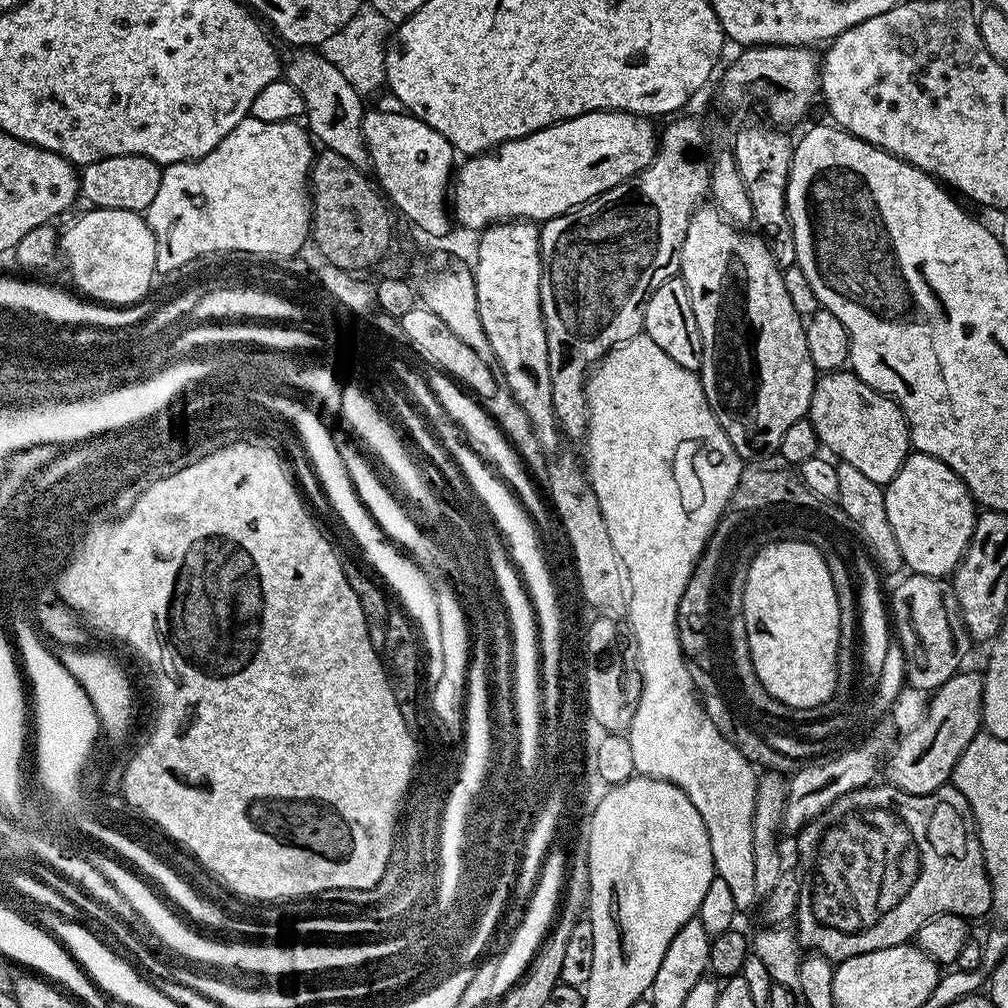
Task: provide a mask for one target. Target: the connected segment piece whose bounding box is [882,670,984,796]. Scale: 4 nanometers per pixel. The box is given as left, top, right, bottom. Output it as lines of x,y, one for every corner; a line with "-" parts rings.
961,670
931,693
924,717
901,738
882,764
882,776
892,787
906,794
921,796
945,787
966,746
982,732
982,690
984,677
979,671

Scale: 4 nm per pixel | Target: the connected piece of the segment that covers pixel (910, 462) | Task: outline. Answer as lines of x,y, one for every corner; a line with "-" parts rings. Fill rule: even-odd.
913,451
884,488
886,515
909,573
951,577
972,537
978,505
968,488
938,458

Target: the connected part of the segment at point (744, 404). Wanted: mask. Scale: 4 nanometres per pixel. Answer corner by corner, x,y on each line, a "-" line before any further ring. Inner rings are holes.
715,206
697,208
682,242
678,273
690,294
690,306
694,306
698,322
704,351
698,375
706,402
710,402
722,430
726,430
734,450
745,462
779,453
782,434
793,422
807,417
818,379
814,362
810,362
810,349
806,347
805,321
794,310
790,294
786,294
784,273
768,249
768,241
763,235
752,234
725,220

